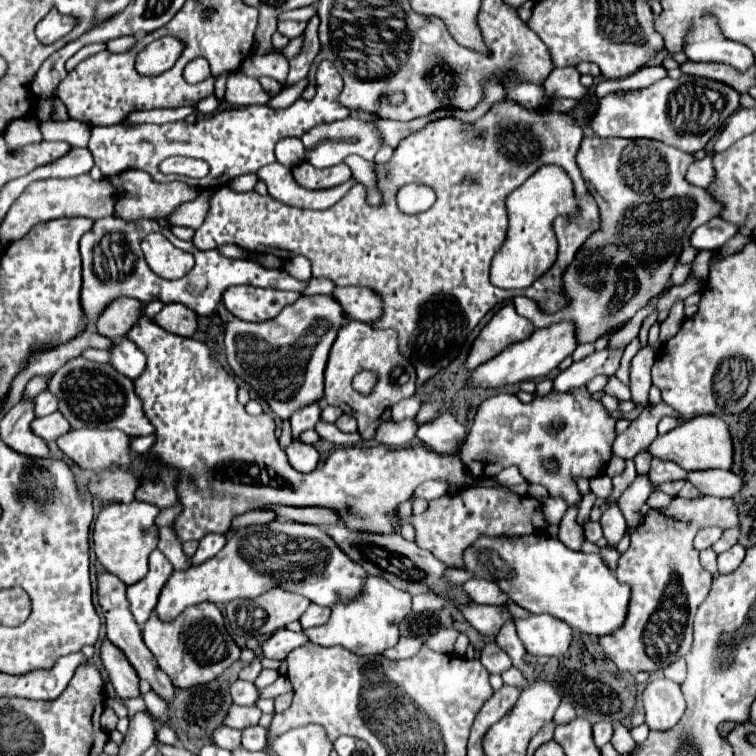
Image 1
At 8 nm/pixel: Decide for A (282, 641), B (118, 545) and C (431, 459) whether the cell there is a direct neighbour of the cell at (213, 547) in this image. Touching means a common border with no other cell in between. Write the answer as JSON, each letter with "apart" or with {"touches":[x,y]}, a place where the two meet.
{"A":"apart","B":"apart","C":{"touches":[213,531]}}

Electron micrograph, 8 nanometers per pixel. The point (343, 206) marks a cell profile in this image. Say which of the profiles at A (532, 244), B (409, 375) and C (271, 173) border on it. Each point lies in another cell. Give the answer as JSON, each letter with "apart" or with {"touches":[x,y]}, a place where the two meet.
{"A":{"touches":[551,227]},"B":{"touches":[399,349]},"C":{"touches":[306,208]}}

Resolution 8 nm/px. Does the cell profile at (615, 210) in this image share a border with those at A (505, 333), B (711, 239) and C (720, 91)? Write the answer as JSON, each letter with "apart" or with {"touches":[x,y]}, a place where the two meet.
{"A":{"touches":[521,315]},"B":{"touches":[699,225]},"C":{"touches":[647,138]}}

